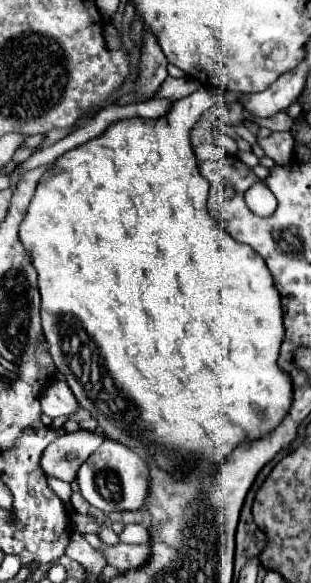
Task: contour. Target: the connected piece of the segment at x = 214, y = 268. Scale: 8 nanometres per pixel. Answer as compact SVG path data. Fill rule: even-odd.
M200 87L198 91L172 101L168 113L160 119L120 119L112 121L102 135L60 155L38 183L30 209L20 225L20 243L28 251L38 271L38 289L42 295L42 327L50 355L62 379L70 385L78 403L92 413L98 427L122 445L144 453L168 473L178 473L184 459L204 459L220 465L226 455L246 439L258 439L270 433L286 415L292 401L292 383L278 367L280 343L284 337L280 295L274 289L270 271L262 257L244 243L234 241L208 211L208 181L200 175L196 155L190 143L190 131L200 115L220 101L218 91Z

